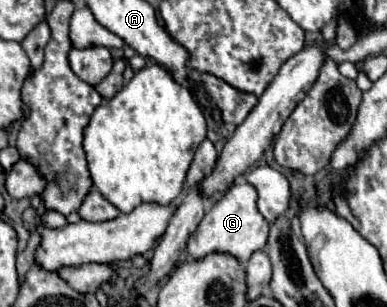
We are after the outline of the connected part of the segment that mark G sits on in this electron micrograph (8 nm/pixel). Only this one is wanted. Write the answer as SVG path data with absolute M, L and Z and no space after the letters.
M239 182L233 184L221 198L211 206L211 210L203 216L199 222L195 234L187 242L187 252L195 260L205 258L207 254L221 252L221 254L231 254L235 256L241 264L245 264L253 252L263 250L269 234L269 224L267 220L259 214L257 210L257 192L251 184Z

